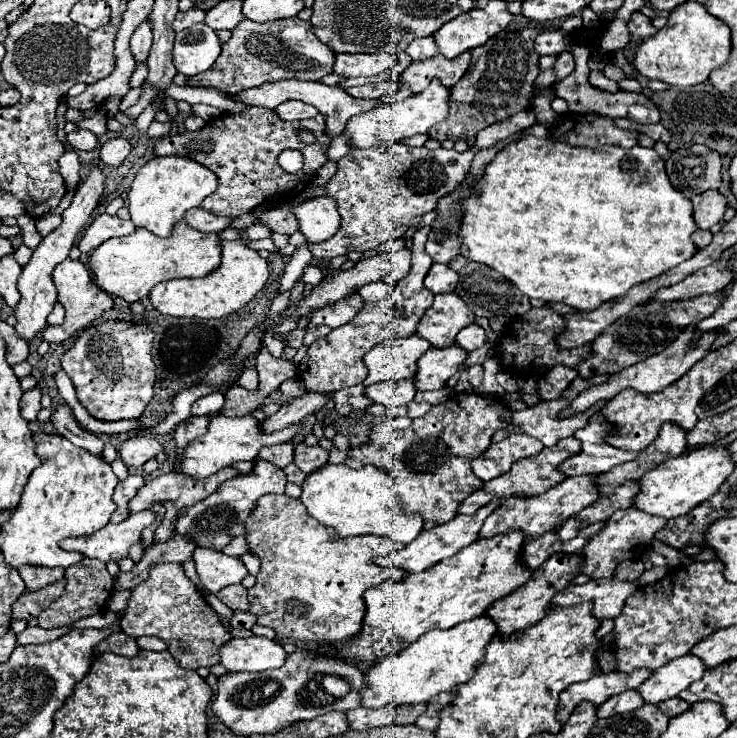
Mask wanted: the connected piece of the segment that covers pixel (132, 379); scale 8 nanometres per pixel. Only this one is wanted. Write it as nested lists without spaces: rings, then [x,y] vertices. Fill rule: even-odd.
[[[109,320],[89,326],[61,358],[63,370],[73,380],[79,402],[99,420],[137,418],[153,398],[155,364],[151,360],[153,332],[145,324]]]

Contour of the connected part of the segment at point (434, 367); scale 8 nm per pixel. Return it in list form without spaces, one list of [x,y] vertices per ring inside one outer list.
[[[451,344],[447,348],[431,346],[419,358],[419,370],[415,374],[417,390],[439,390],[445,382],[455,376],[467,358],[467,352],[459,344]]]

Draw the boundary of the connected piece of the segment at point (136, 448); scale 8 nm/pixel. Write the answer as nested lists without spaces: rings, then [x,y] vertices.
[[[137,436],[137,438],[129,438],[119,446],[119,456],[127,466],[143,466],[147,460],[155,458],[163,450],[165,446],[161,440]]]

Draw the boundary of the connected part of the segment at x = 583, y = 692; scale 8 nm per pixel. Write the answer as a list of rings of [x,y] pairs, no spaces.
[[[637,668],[629,674],[609,672],[609,674],[593,676],[591,680],[585,680],[585,682],[571,684],[571,688],[565,688],[561,692],[559,720],[567,722],[567,718],[575,710],[575,706],[581,704],[583,700],[589,700],[593,704],[603,704],[607,698],[611,698],[615,694],[621,694],[621,692],[631,690],[631,688],[639,688],[651,674],[653,674],[653,670]]]

